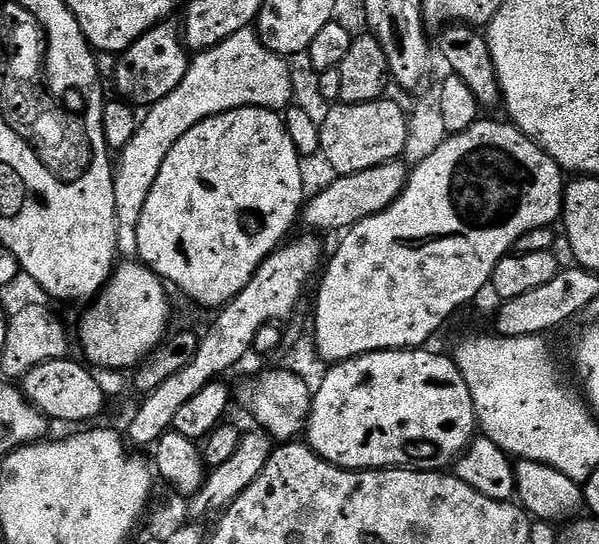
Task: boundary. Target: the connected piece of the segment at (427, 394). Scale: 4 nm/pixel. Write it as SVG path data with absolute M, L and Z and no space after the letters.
M392 349L389 351L371 351L368 355L357 355L344 363L336 363L319 387L314 388L311 401L311 416L305 424L305 442L311 450L316 451L326 463L334 467L344 467L347 471L369 471L372 469L414 469L417 471L443 471L450 468L471 442L477 431L473 399L469 397L469 385L465 385L465 377L460 373L454 358L434 355L428 349Z

